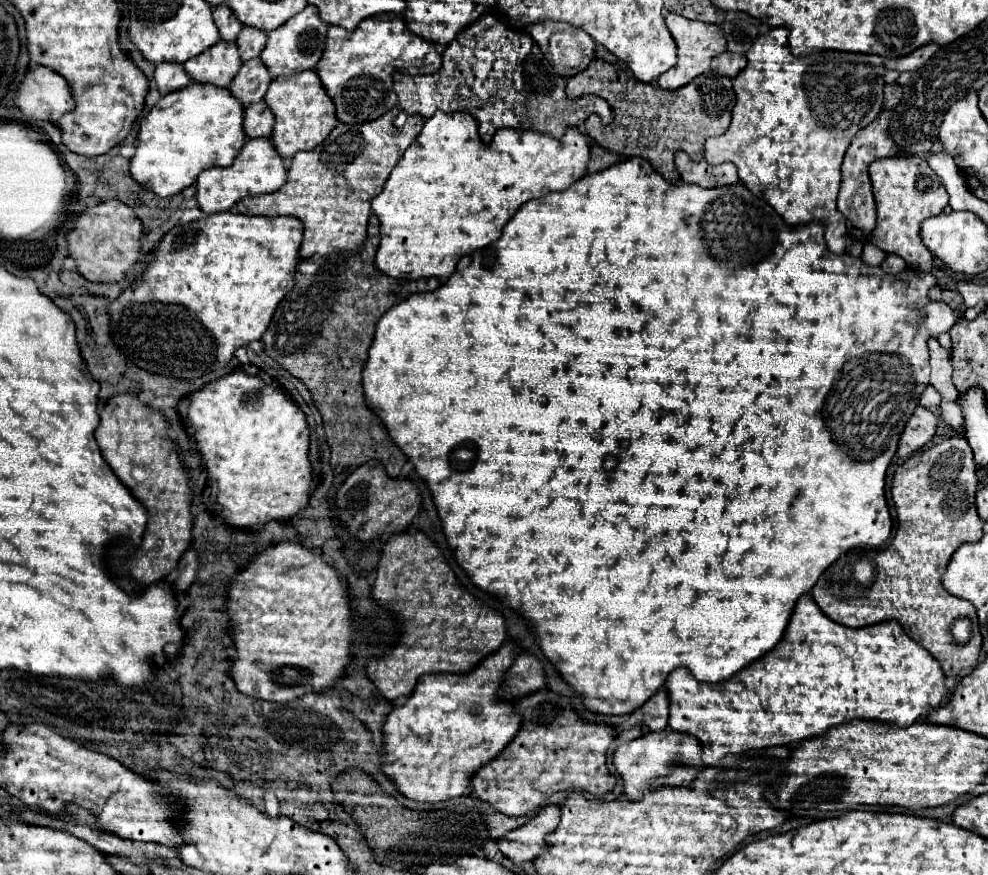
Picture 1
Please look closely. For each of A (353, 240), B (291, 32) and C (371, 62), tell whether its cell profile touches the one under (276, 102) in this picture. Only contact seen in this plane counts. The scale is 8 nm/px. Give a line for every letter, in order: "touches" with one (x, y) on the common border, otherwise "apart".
A: touches (314, 146)
B: touches (294, 74)
C: touches (327, 95)

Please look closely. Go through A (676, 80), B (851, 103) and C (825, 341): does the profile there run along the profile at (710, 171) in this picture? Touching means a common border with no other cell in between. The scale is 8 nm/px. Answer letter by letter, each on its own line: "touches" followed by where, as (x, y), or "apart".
A: apart
B: touches (723, 163)
C: touches (707, 187)

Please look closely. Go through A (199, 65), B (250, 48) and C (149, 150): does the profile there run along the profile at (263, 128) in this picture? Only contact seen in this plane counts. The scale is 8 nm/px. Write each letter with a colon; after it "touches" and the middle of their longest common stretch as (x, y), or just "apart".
A: apart
B: apart
C: touches (242, 124)

